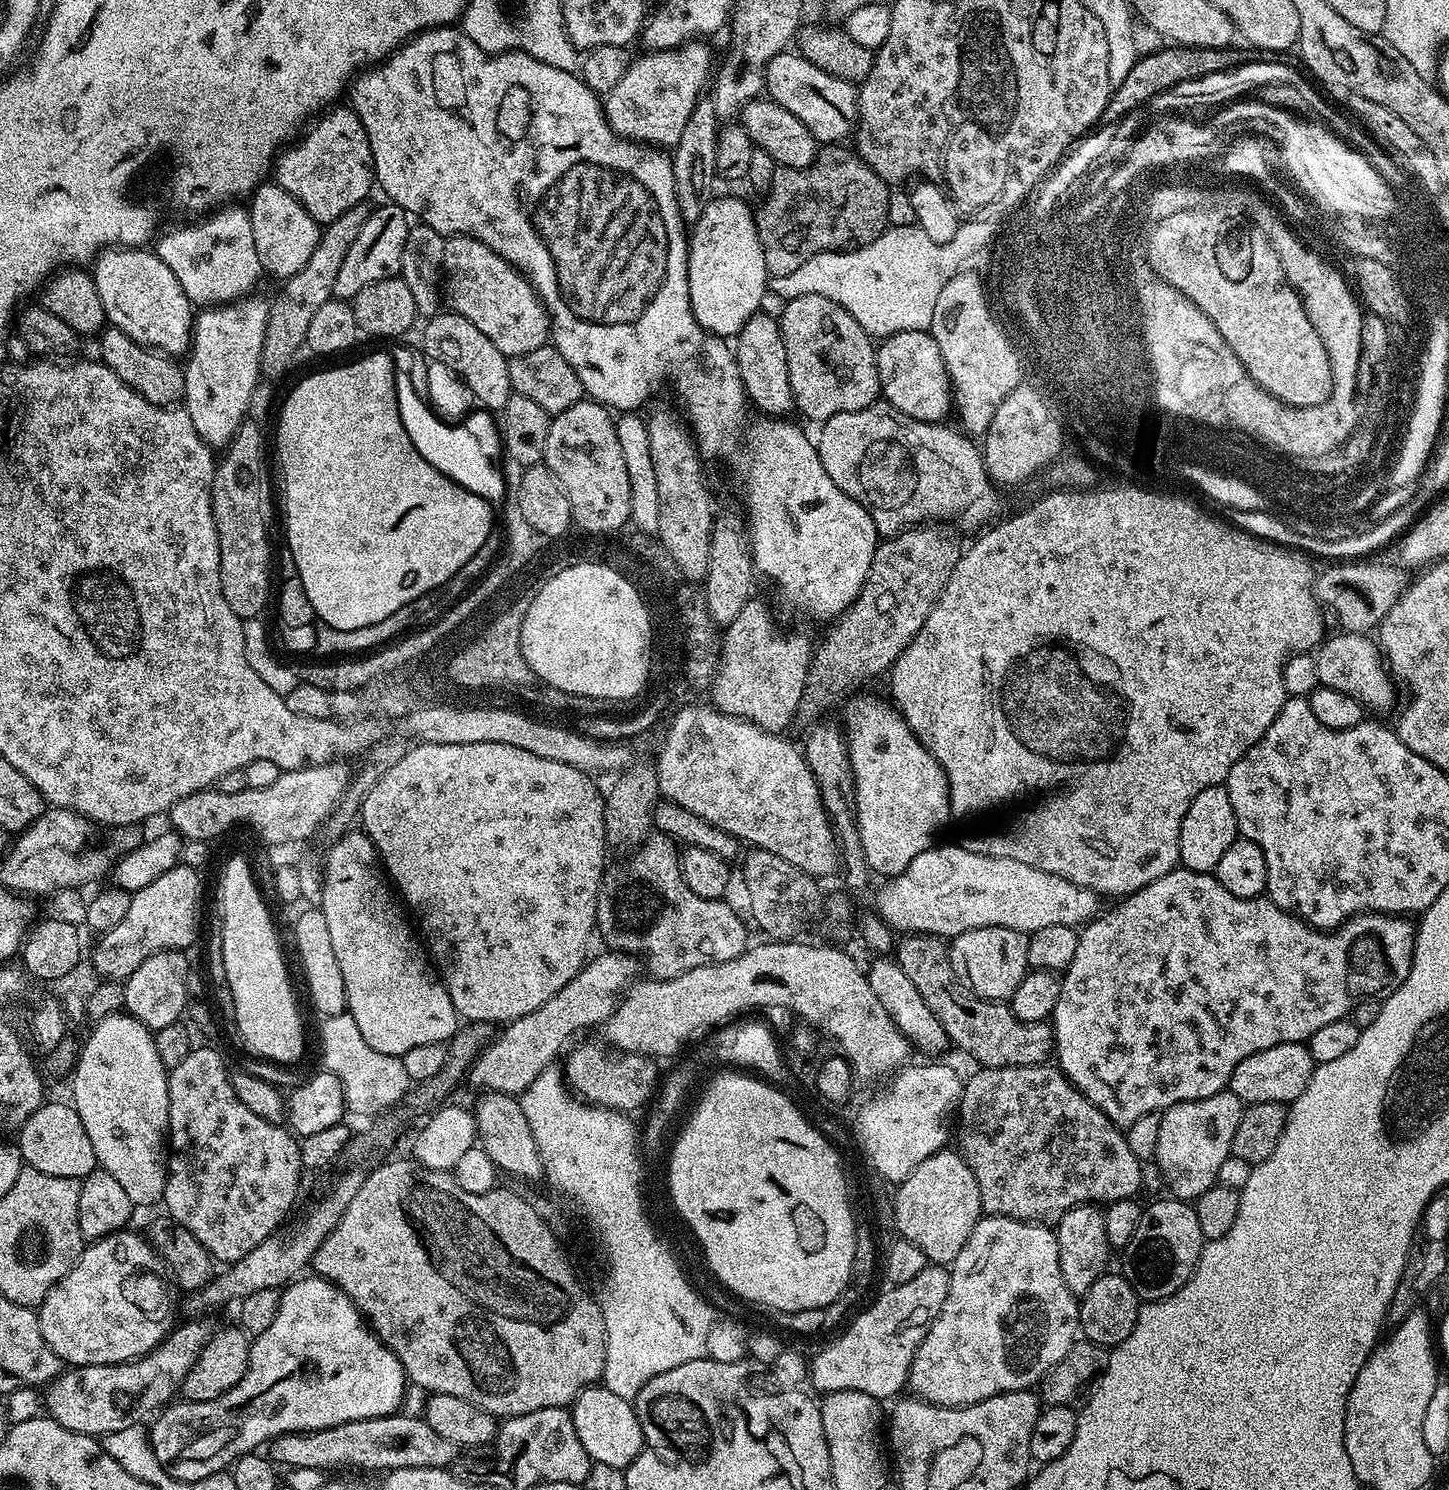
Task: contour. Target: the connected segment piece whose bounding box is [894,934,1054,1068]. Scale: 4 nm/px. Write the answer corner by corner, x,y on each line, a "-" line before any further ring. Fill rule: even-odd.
926,934
901,935
894,948
894,959
896,965
902,970
902,974
906,974
906,978
914,982
918,994
922,994
922,1002
926,1002
926,1006
930,1006
938,1022
942,1022
949,1041
955,1047
957,1044
970,1059
977,1060
977,1065
986,1068
1028,1068
1031,1064
1045,1063
1053,1055
1054,1041
1051,1023
1042,1020
1022,1022
1007,1003
999,1000
983,1000
982,997
974,996
961,987
948,957
948,944
941,937

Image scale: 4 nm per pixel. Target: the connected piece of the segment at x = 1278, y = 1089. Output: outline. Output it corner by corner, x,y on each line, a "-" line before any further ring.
1307,1043
1270,1046
1270,1050
1258,1050
1258,1054
1242,1058
1242,1062
1234,1066
1228,1088
1245,1105
1274,1102
1288,1106
1298,1098
1298,1094
1302,1094
1302,1090
1306,1090
1316,1066

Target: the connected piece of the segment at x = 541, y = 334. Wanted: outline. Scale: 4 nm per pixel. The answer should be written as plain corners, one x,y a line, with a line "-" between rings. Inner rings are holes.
449,236
444,241
442,300
466,322
474,322
506,357
530,354
550,340
550,317
532,283
515,264
508,263
472,236

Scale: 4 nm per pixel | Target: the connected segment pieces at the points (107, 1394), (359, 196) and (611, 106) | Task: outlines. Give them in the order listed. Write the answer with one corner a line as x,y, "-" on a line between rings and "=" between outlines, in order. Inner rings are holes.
190,1320
182,1324
173,1327
166,1339
153,1352
139,1356
137,1360
127,1360
125,1364
99,1364
85,1368
72,1366
61,1371
60,1375
46,1388
48,1392
47,1415
57,1420
62,1426
66,1426
66,1430
103,1438
111,1432
126,1430
126,1426
139,1424
145,1419
143,1416
151,1417
157,1410
163,1409
175,1397
172,1395
175,1392
177,1395
181,1391
186,1374
190,1374
198,1354
202,1354
202,1350
211,1340
214,1331
214,1325
208,1320
=
340,107
325,111
311,125
312,129
309,127
299,139
289,143
274,161
274,183
292,195
321,226
365,203
368,191
374,188
372,147
366,130
351,107
=
703,39
687,40
685,44
677,48
667,48
661,52
645,51
645,56
637,55
632,65
626,70
626,74
610,90
602,100
604,117
608,124
621,138
633,141
641,146
655,146
660,150
671,149
682,138
682,129
694,110
696,101
701,99
700,92
709,87
710,77
714,72
714,60
712,64
712,52
707,48

